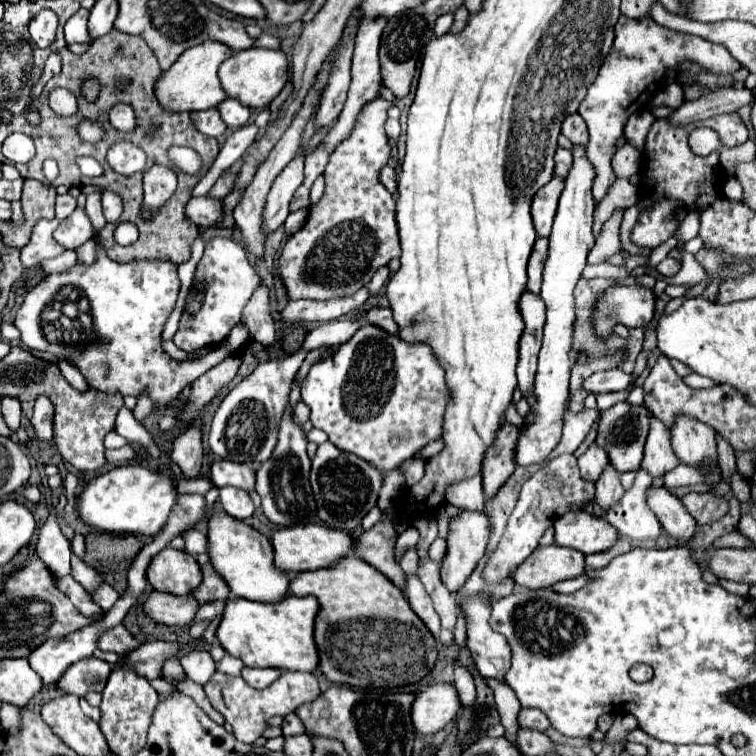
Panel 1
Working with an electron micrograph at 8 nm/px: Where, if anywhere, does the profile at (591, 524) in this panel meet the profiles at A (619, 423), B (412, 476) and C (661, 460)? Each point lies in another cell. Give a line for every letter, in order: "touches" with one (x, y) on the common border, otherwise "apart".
A: apart
B: apart
C: apart

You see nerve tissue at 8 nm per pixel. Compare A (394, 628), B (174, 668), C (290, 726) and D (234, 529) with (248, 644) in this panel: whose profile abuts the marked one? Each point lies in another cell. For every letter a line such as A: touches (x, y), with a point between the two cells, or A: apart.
A: touches (314, 625)
B: apart
C: apart
D: touches (261, 601)

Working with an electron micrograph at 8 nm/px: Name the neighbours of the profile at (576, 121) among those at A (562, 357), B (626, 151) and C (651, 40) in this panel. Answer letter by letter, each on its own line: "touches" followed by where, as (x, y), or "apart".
A: touches (580, 144)
B: apart
C: touches (586, 126)

